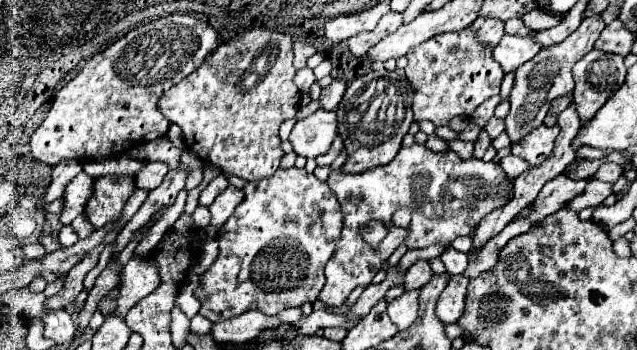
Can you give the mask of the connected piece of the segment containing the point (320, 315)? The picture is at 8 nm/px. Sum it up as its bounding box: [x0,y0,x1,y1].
[293,310,355,334]

